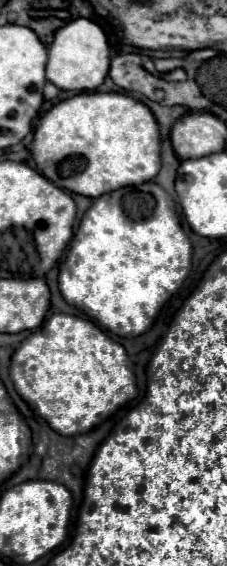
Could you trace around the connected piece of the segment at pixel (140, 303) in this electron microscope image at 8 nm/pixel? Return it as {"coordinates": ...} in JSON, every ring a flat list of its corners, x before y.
{"coordinates":[[144,182,93,200,60,265,58,286,68,304,83,311,104,330,122,338,134,338,150,328,164,304,193,276,189,275,192,255,192,243,180,226,170,196,156,182]]}

